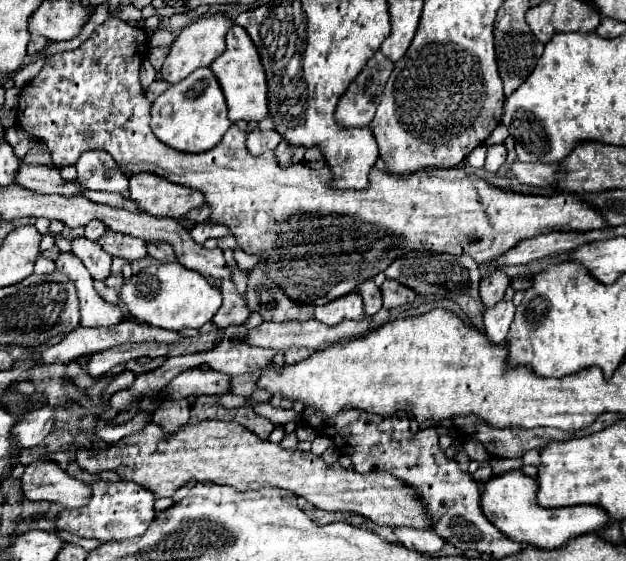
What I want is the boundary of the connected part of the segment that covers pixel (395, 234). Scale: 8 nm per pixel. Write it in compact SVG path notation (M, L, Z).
M106 19L78 49L52 55L42 71L22 89L18 101L18 125L48 145L56 167L74 165L88 149L104 149L127 176L148 171L172 183L202 191L212 209L210 217L216 223L228 225L230 233L238 239L246 253L264 253L264 269L268 271L268 277L294 301L322 305L348 295L356 291L360 281L372 279L406 251L434 251L450 255L466 253L476 263L486 263L506 253L522 239L550 231L592 231L606 227L606 221L602 221L590 205L582 205L574 193L542 197L502 191L480 177L462 177L462 169L468 167L426 169L408 177L384 173L378 167L372 167L368 189L334 189L330 167L312 169L304 163L282 167L278 165L274 151L254 157L246 149L246 133L236 125L232 125L224 139L206 153L178 153L176 149L162 145L150 129L150 101L144 97L144 89L138 79L146 47L148 37L144 29L132 27L122 19Z

